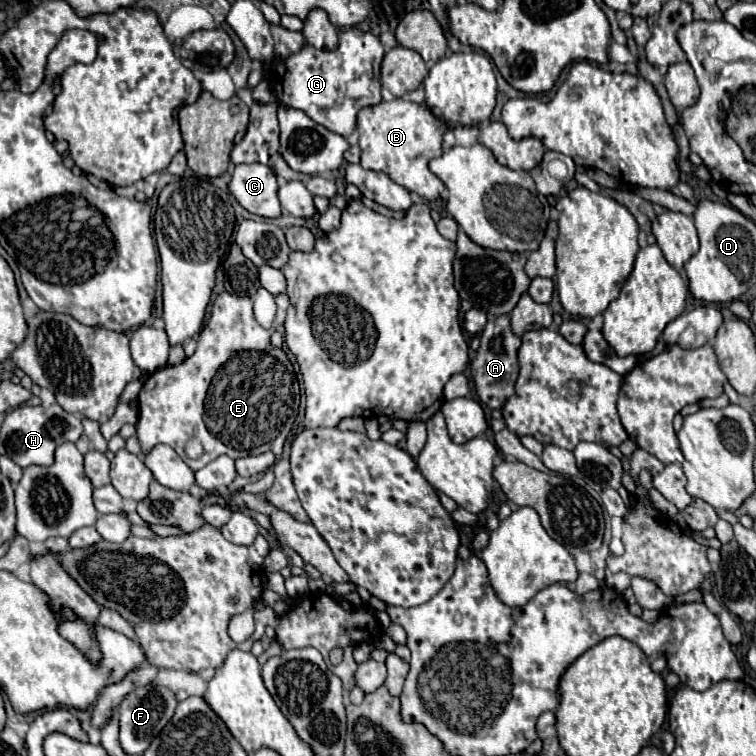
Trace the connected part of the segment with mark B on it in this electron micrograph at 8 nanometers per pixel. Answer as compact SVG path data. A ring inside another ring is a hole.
M405 99L381 101L373 107L363 107L357 115L361 167L387 173L407 191L417 193L427 201L435 201L445 189L443 181L427 167L429 159L441 155L443 123L425 107Z

